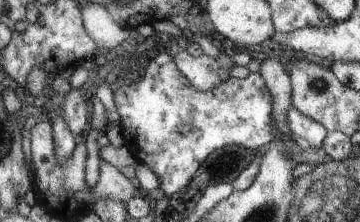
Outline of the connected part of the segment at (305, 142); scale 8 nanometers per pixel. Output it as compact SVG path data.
M291 106L290 111L291 134L294 135L295 144L301 149L322 148L323 141L329 132L320 123L310 117L299 113Z

